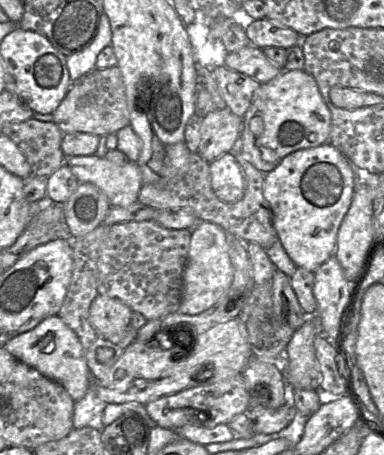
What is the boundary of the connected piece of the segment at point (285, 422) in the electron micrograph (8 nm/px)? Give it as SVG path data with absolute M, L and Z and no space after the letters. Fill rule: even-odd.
M285 404L278 409L250 407L245 413L253 423L255 434L274 434L290 424L297 410L291 404Z

